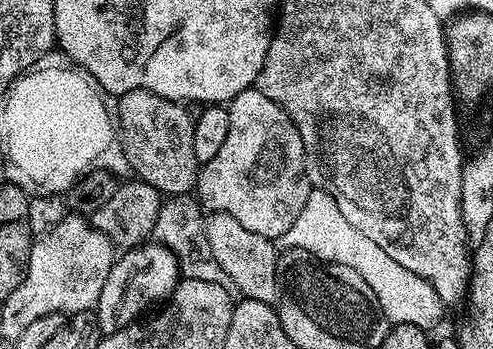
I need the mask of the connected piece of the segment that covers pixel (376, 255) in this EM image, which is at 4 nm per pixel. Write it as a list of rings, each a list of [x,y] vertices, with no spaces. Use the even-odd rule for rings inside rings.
[[[310,189],[307,204],[303,204],[299,216],[295,216],[295,224],[291,224],[291,228],[281,234],[279,242],[286,250],[302,250],[324,262],[355,268],[355,272],[363,276],[367,288],[375,292],[375,300],[379,300],[385,319],[394,326],[415,324],[420,330],[429,332],[432,331],[432,326],[439,325],[441,317],[447,314],[446,307],[441,305],[433,285],[423,280],[423,276],[407,272],[407,268],[391,260],[387,252],[383,252],[379,244],[375,244],[375,240],[367,240],[363,232],[351,228],[351,224],[347,224],[343,217],[343,212],[339,212],[339,204],[335,204],[335,200],[327,192]]]

